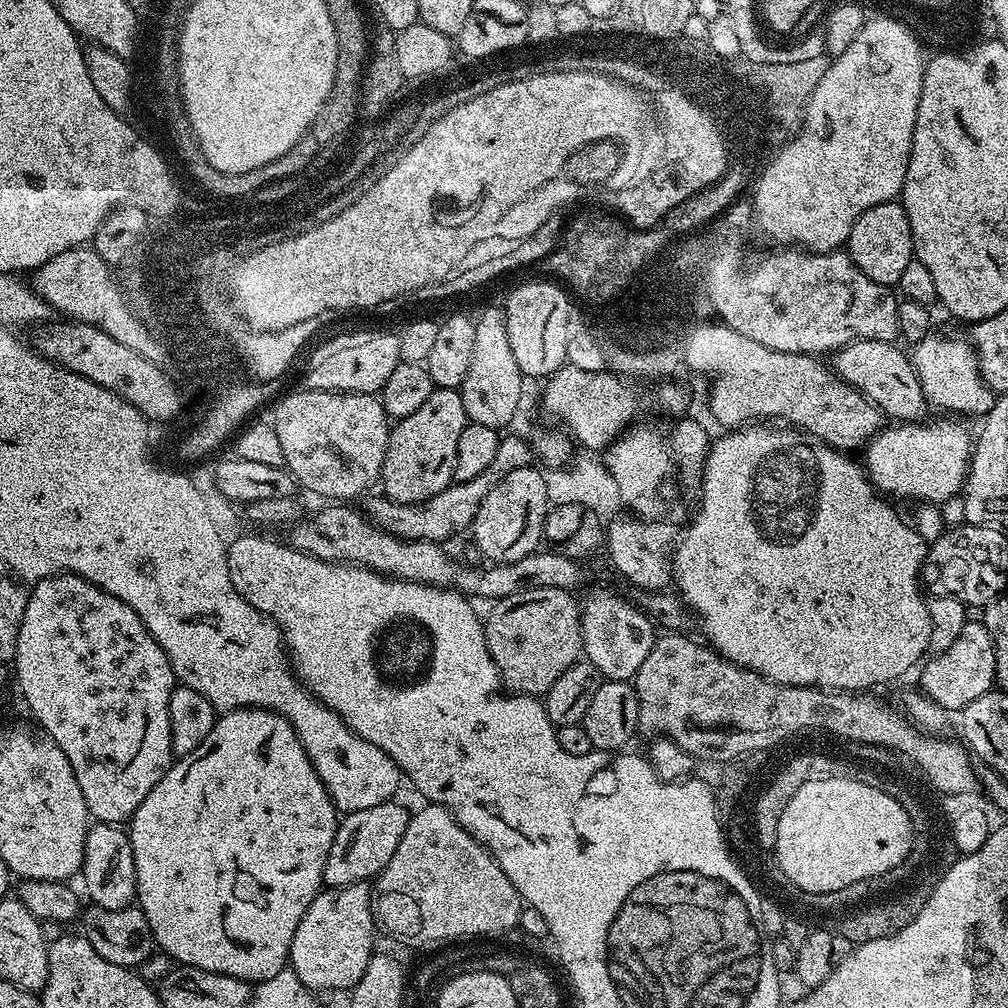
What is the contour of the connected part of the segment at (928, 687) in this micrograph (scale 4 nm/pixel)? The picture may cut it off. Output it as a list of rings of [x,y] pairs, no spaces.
[[[978,622],[964,624],[962,634],[958,634],[950,650],[929,655],[919,672],[919,691],[949,714],[959,713],[961,708],[970,706],[974,698],[982,698],[982,694],[993,691],[996,684],[996,651],[987,626]]]

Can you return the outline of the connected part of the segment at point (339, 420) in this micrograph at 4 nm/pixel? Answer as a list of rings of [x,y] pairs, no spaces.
[[[303,390],[304,392],[292,392],[281,395],[275,401],[276,413],[270,417],[271,423],[274,425],[278,434],[278,442],[282,442],[282,454],[284,455],[284,463],[289,472],[292,473],[297,485],[301,489],[309,488],[312,492],[317,492],[320,496],[325,496],[328,502],[352,502],[355,496],[360,496],[373,483],[374,485],[380,478],[380,467],[384,465],[384,455],[386,454],[386,446],[388,445],[388,434],[390,431],[390,417],[384,412],[384,406],[380,403],[375,395],[365,394],[363,392],[314,392],[311,390]]]

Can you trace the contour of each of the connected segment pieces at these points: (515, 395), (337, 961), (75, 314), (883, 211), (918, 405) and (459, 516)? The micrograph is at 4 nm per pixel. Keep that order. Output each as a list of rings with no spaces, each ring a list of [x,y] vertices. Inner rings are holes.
[[[503,307],[486,309],[481,316],[475,317],[475,322],[474,358],[470,358],[470,370],[466,370],[466,378],[458,389],[462,406],[471,423],[504,430],[520,408],[526,377],[521,372],[518,362],[514,362],[514,350],[510,350]]]
[[[369,883],[351,884],[340,888],[324,888],[315,896],[314,902],[307,908],[302,921],[298,922],[298,929],[291,939],[289,952],[289,967],[297,974],[303,984],[315,992],[332,989],[350,990],[354,988],[365,973],[366,966],[374,955],[374,934],[376,923],[373,910],[372,888]]]
[[[81,246],[62,250],[62,254],[54,254],[50,262],[31,273],[30,279],[36,287],[33,288],[35,295],[43,298],[49,309],[57,308],[64,315],[61,317],[71,318],[82,324],[93,324],[95,328],[110,334],[114,342],[130,346],[130,350],[142,354],[148,360],[163,361],[166,353],[161,341],[151,336],[145,321],[139,315],[136,317],[132,313],[133,305],[124,301],[112,272],[113,269],[96,253],[95,247]]]
[[[895,199],[882,202],[878,206],[870,206],[870,210],[863,212],[858,222],[854,222],[854,230],[850,230],[846,251],[854,266],[858,266],[858,270],[862,270],[866,278],[879,284],[899,285],[902,270],[906,270],[906,266],[910,266],[914,259],[910,222],[906,218],[903,203]]]
[[[855,340],[836,351],[831,357],[830,367],[840,379],[857,388],[875,408],[879,408],[887,419],[889,416],[889,421],[923,421],[930,412],[929,402],[912,368],[909,353],[896,346],[886,340]]]
[[[501,435],[498,454],[494,454],[490,466],[486,466],[482,474],[469,480],[454,482],[446,490],[434,494],[434,498],[423,500],[420,504],[399,504],[387,498],[372,500],[368,508],[366,507],[368,519],[377,528],[384,528],[390,534],[401,536],[404,540],[445,542],[444,540],[450,539],[455,532],[460,532],[463,528],[464,531],[471,529],[474,518],[478,514],[478,506],[482,506],[482,498],[486,498],[486,494],[490,494],[490,490],[494,490],[494,486],[498,486],[498,482],[502,482],[506,474],[527,468],[533,463],[534,453],[531,443],[520,436],[507,435]]]

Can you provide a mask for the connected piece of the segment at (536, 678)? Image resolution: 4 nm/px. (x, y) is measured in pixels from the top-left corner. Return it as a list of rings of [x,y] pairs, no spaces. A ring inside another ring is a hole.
[[[529,588],[503,596],[491,605],[492,613],[483,621],[484,641],[490,658],[500,671],[501,681],[508,684],[513,693],[526,696],[543,697],[544,693],[558,682],[558,678],[571,664],[577,663],[582,656],[580,642],[580,604],[571,591],[563,588]]]

